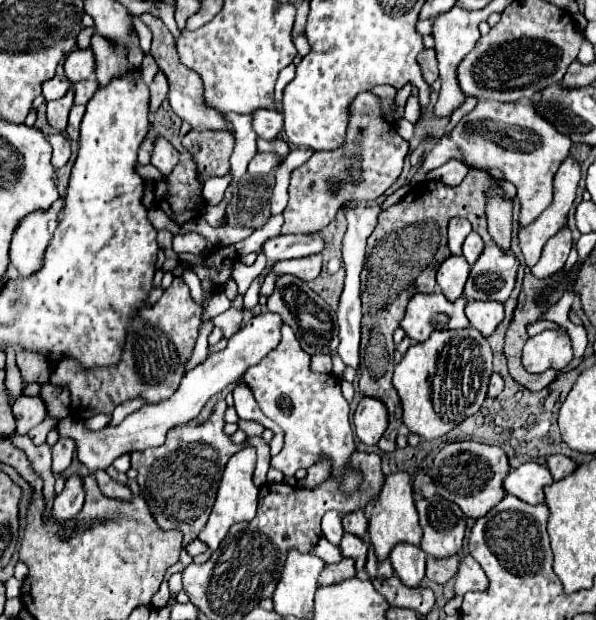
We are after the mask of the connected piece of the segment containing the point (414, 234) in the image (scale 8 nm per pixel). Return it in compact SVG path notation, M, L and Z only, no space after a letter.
M471 168L465 180L459 186L447 186L441 180L427 180L415 184L409 194L395 206L381 212L379 222L373 234L367 240L369 260L361 280L365 280L365 296L363 296L363 322L361 322L361 376L359 390L365 396L377 398L385 402L389 408L389 428L385 436L379 440L379 448L383 452L393 452L397 448L397 428L403 424L403 408L399 394L391 382L395 368L395 346L393 332L401 324L405 306L411 296L417 292L433 292L435 288L435 272L437 266L447 258L447 222L453 216L467 218L473 224L473 230L485 240L491 242L487 232L487 190L501 188L507 200L515 198L515 186L507 180L497 180L485 170Z

